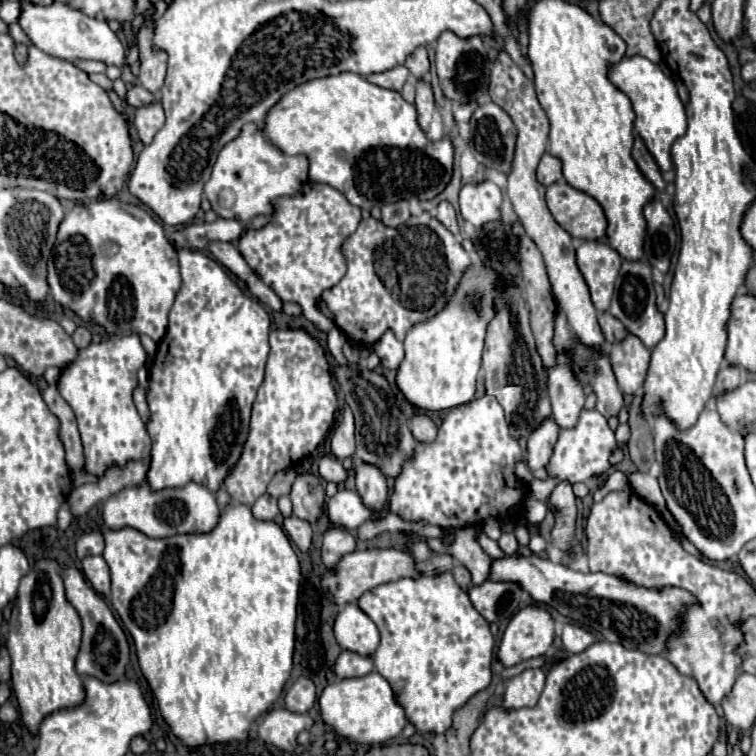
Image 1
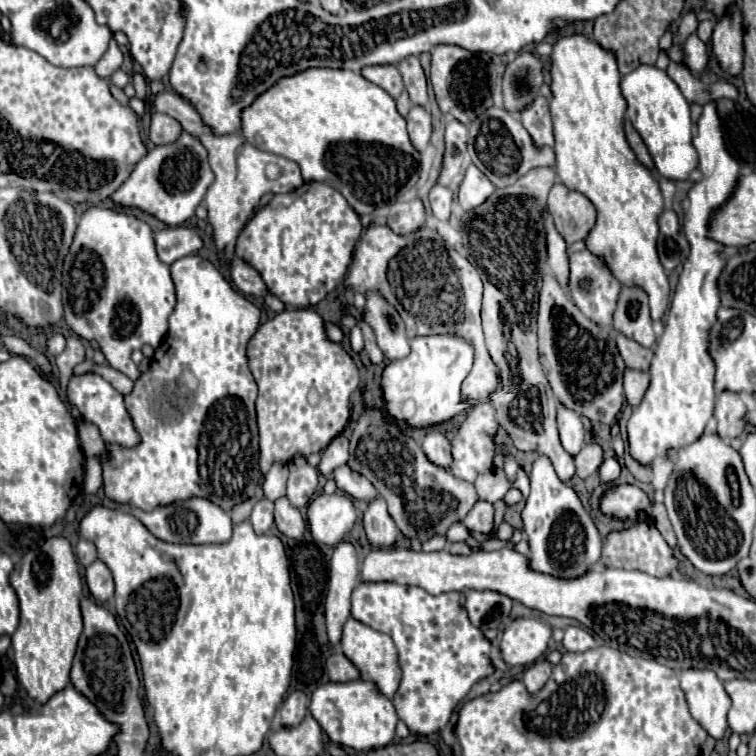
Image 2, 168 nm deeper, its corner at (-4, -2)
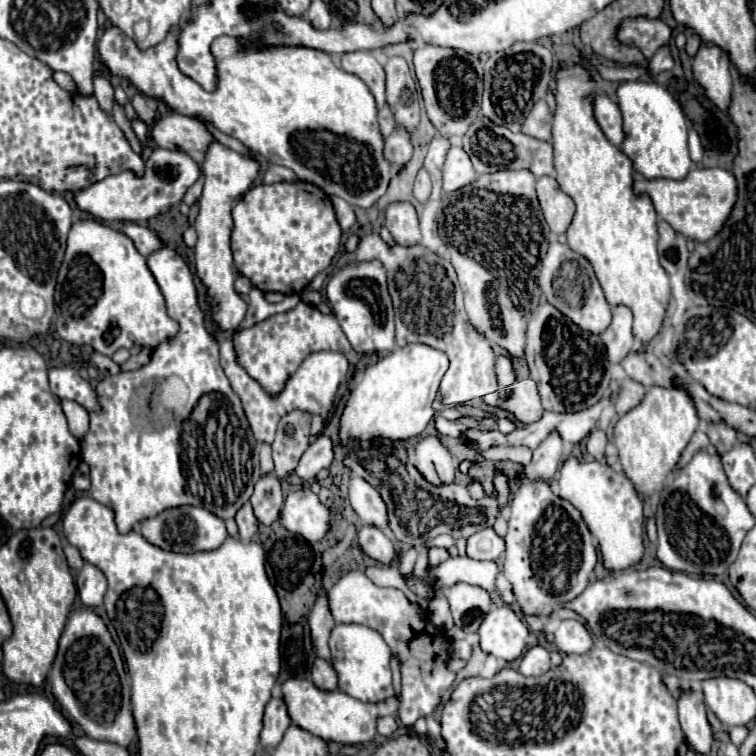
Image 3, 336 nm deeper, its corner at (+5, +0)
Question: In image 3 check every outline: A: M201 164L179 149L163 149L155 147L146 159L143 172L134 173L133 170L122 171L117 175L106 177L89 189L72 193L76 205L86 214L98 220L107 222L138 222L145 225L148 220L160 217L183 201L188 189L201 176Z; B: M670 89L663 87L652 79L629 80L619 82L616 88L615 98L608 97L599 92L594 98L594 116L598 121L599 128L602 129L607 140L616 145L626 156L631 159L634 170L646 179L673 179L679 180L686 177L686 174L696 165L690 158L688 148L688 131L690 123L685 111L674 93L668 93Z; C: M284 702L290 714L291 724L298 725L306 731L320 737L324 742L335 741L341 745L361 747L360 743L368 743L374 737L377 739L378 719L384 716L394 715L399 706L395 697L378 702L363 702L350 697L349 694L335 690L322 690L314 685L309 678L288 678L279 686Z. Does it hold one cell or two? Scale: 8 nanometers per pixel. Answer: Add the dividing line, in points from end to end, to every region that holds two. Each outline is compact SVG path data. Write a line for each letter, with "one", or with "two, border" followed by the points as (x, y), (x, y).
A: one
B: two, border (615, 98), (616, 104), (620, 109), (624, 134), (624, 139), (618, 147)
C: one

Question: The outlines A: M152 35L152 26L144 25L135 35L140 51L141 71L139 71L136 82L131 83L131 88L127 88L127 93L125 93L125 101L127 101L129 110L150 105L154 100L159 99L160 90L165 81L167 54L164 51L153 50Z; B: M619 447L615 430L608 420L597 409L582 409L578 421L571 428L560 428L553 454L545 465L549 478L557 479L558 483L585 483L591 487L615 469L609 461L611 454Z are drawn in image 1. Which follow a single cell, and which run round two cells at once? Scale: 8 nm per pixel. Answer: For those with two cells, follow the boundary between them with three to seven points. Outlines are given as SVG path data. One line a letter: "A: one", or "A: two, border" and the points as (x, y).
A: two, border (135, 82), (146, 88), (156, 98)
B: one

